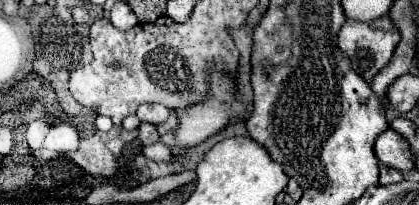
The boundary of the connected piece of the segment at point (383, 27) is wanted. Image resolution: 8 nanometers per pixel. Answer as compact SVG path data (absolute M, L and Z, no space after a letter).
M389 16L377 18L373 22L345 20L345 24L339 32L339 48L351 60L351 66L355 68L355 72L361 74L367 82L371 82L383 70L383 66L387 66L391 62L395 46L399 42L399 32L395 32L395 30L397 28L393 26Z

